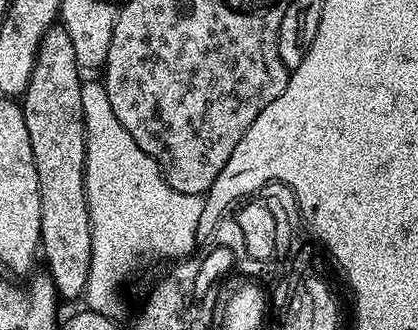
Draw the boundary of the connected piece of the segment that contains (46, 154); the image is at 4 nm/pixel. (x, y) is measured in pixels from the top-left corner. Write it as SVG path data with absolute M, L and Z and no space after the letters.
M59 25L49 27L38 45L34 67L27 72L28 84L22 87L26 133L30 133L30 149L34 153L34 169L38 169L40 194L40 247L42 259L48 262L46 273L54 281L56 294L61 300L83 296L90 277L90 217L84 192L84 114L82 113L82 68L74 57L70 33Z

